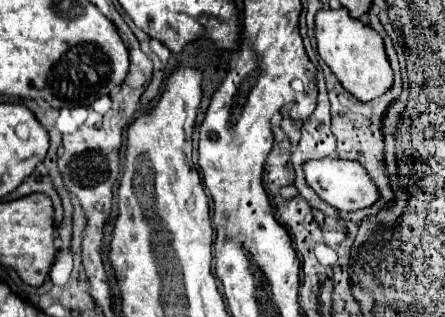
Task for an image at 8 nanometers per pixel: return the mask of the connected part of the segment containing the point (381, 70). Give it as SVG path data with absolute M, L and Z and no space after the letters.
M322 8L316 12L314 18L314 36L318 44L320 58L328 64L340 84L360 102L368 102L372 98L382 96L392 86L392 68L388 64L384 42L378 32L370 26L362 24L360 20L352 18L346 8Z

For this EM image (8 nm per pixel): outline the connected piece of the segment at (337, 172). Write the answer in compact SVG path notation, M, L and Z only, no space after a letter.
M322 158L322 160L308 160L304 166L306 184L332 208L338 212L352 212L372 206L378 200L378 190L374 182L368 178L366 170L356 160L342 160L342 158Z

